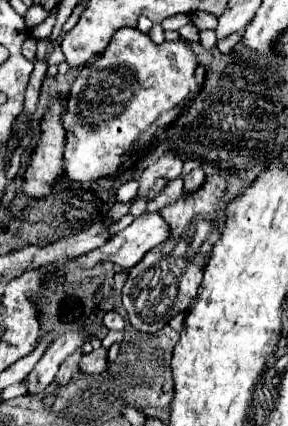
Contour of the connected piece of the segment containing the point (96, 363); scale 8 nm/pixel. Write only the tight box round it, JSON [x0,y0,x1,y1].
[79,348,107,374]

